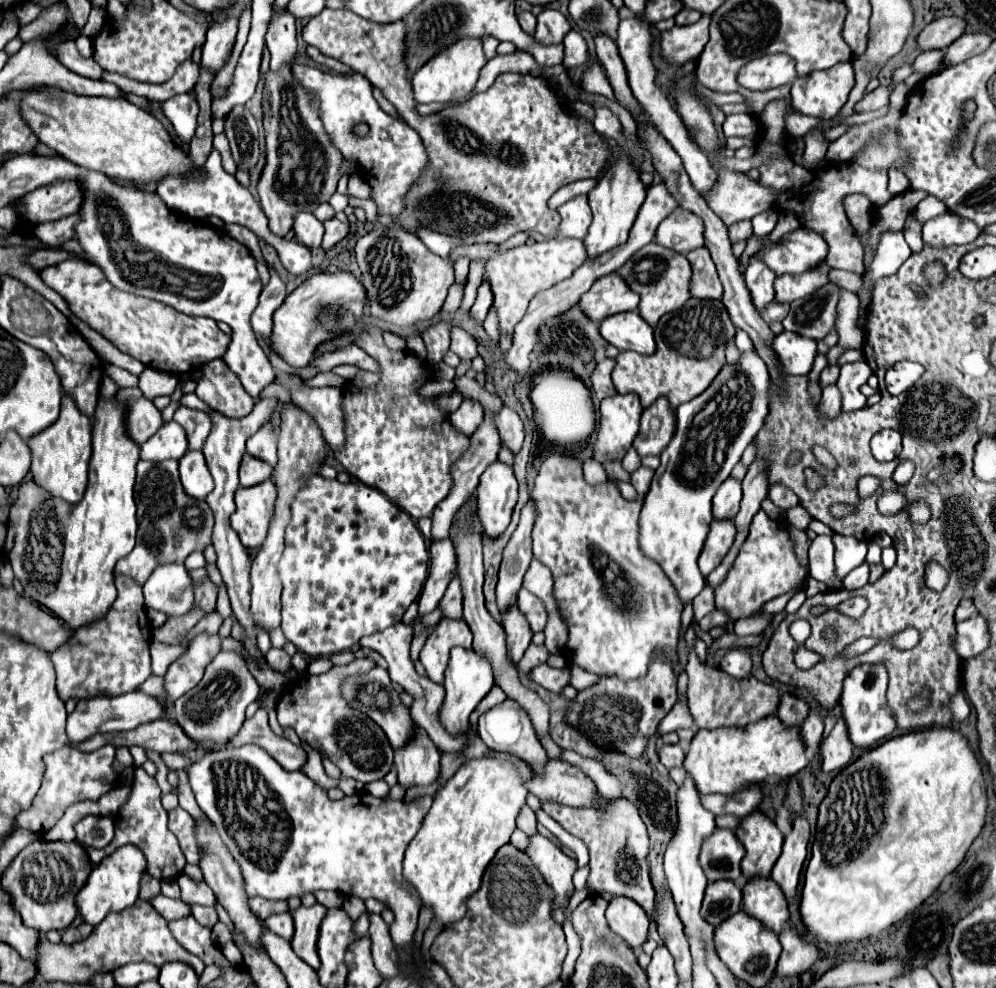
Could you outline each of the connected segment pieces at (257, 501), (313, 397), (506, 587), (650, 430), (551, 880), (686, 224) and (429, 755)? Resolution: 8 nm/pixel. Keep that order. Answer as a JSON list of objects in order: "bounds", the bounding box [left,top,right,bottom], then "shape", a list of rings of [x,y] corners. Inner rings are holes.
[{"bounds":[230,480,276,548],"shape":[[[272,480],[236,490],[236,512],[230,516],[230,526],[246,548],[260,548],[264,542],[274,514],[274,502],[276,486]]]},{"bounds":[276,370,346,450],"shape":[[[276,370],[276,380],[290,392],[290,400],[308,412],[322,430],[326,444],[340,450],[346,444],[346,424],[342,410],[342,390],[338,388],[310,388],[296,374]]]},{"bounds":[496,502,534,614],"shape":[[[528,502],[522,508],[518,528],[514,530],[510,542],[504,548],[504,558],[498,572],[498,584],[496,584],[496,598],[498,598],[498,610],[504,614],[510,606],[514,606],[518,590],[522,586],[522,578],[528,570],[528,564],[532,560],[532,524],[534,524],[534,512],[532,504]]]},{"bounds":[634,396,676,456],"shape":[[[660,396],[650,408],[644,410],[640,420],[640,432],[634,440],[634,448],[644,456],[660,456],[670,444],[676,430],[676,414],[666,396]]]},{"bounds":[526,832,577,908],"shape":[[[540,832],[530,836],[526,854],[540,868],[542,876],[556,894],[556,908],[568,908],[568,895],[574,889],[573,875],[577,869],[576,860],[568,858],[558,846],[554,846]]]},{"bounds":[654,208,704,254],"shape":[[[678,208],[658,226],[654,242],[678,254],[688,254],[690,250],[704,246],[702,232],[704,232],[702,220],[696,214]]]},{"bounds":[394,734,440,788],"shape":[[[428,734],[414,740],[408,748],[394,752],[394,764],[398,770],[398,784],[404,788],[430,786],[440,772],[440,750],[432,744]]]}]

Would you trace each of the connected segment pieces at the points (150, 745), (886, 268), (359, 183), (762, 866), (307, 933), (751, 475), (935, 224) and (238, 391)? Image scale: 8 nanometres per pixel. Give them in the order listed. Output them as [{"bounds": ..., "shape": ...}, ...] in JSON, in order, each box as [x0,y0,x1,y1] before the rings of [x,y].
[{"bounds":[78,718,196,754],"shape":[[[164,718],[142,724],[130,732],[120,732],[116,736],[92,738],[92,740],[88,740],[88,744],[78,744],[78,748],[88,752],[88,750],[96,750],[104,744],[128,746],[128,748],[142,746],[144,750],[152,750],[152,752],[160,752],[160,754],[176,752],[176,748],[196,748],[196,744],[192,744],[188,740],[188,736],[184,736],[184,730],[178,724],[170,724]]]},{"bounds":[858,232,912,316],"shape":[[[886,232],[880,236],[880,244],[876,250],[876,256],[868,268],[868,276],[864,278],[862,290],[858,292],[860,298],[860,312],[858,316],[862,316],[866,312],[866,306],[870,304],[872,298],[872,288],[880,278],[892,276],[902,264],[904,260],[908,260],[908,256],[912,256],[910,246],[904,240],[902,232]]]},{"bounds":[348,174,370,200],"shape":[[[352,174],[348,180],[348,192],[350,192],[350,196],[364,200],[364,198],[368,198],[370,188],[368,188],[368,184],[364,184],[364,180],[360,180],[360,174]]]},{"bounds":[734,810,782,878],"shape":[[[754,810],[740,820],[734,834],[746,848],[746,856],[742,860],[742,874],[746,878],[770,876],[770,870],[782,852],[782,834],[776,824],[762,812]]]},{"bounds":[290,902,326,970],"shape":[[[318,902],[314,906],[300,904],[296,910],[290,910],[290,914],[294,918],[294,936],[292,936],[290,946],[306,964],[318,970],[320,958],[316,952],[316,940],[318,940],[320,922],[326,916],[326,908]]]},{"bounds":[734,460,768,532],"shape":[[[754,460],[742,480],[742,502],[740,512],[734,518],[734,526],[738,532],[748,532],[754,514],[760,510],[760,502],[768,496],[768,476],[764,462]]]},{"bounds":[922,212,980,248],"shape":[[[950,212],[932,218],[922,228],[922,240],[934,248],[946,248],[952,244],[968,244],[972,242],[980,230],[970,220],[960,220],[960,216],[952,216]]]},{"bounds":[196,358,254,418],"shape":[[[222,358],[200,366],[200,374],[202,376],[196,382],[196,396],[212,410],[230,418],[244,418],[252,412],[254,398],[248,396],[240,384],[240,378],[226,366]]]}]

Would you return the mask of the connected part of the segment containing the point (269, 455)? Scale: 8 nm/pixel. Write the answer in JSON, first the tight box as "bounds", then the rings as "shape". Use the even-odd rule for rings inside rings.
{"bounds":[246,424,278,468],"shape":[[[264,424],[264,426],[248,440],[246,450],[248,450],[248,454],[256,456],[258,460],[268,462],[268,464],[274,468],[276,462],[278,462],[276,440],[278,440],[278,436],[276,436],[276,432],[272,430],[272,426],[270,426],[270,424]]]}

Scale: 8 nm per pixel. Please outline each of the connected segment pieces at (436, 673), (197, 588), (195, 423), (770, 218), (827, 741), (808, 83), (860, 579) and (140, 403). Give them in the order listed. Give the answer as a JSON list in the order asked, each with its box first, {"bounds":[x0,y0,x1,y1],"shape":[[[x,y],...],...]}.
[{"bounds":[420,618,472,684],"shape":[[[442,618],[438,622],[438,626],[434,628],[434,632],[428,636],[428,640],[420,652],[420,662],[426,668],[428,678],[442,684],[448,656],[454,646],[470,648],[472,646],[472,632],[468,630],[468,624],[464,620]]]},{"bounds":[194,580,218,614],"shape":[[[206,580],[202,586],[200,584],[194,584],[194,592],[196,592],[196,606],[198,608],[204,608],[208,614],[214,612],[218,588],[210,580]]]},{"bounds":[174,406,212,450],"shape":[[[180,406],[174,412],[174,422],[178,422],[186,430],[188,450],[202,450],[204,448],[204,442],[206,442],[210,430],[212,430],[210,414]]]},{"bounds":[752,210,778,236],"shape":[[[768,210],[768,212],[758,214],[758,216],[752,220],[754,234],[756,234],[756,236],[768,236],[768,234],[774,230],[776,222],[778,222],[778,212],[776,212],[776,210]]]},{"bounds":[820,720,852,774],"shape":[[[838,720],[838,724],[832,728],[830,736],[822,740],[820,752],[822,752],[822,772],[826,772],[826,774],[840,772],[850,764],[852,744],[848,744],[844,720]]]},{"bounds":[792,64,854,120],"shape":[[[836,64],[832,70],[796,76],[792,82],[792,104],[798,112],[822,120],[834,118],[854,88],[852,64]]]},{"bounds":[842,562,868,590],"shape":[[[864,562],[862,566],[854,568],[854,570],[844,578],[844,582],[842,582],[842,586],[848,588],[848,590],[862,588],[862,586],[866,586],[866,584],[868,584],[868,564],[866,564],[866,562]]]},{"bounds":[126,398,164,444],"shape":[[[138,398],[134,402],[128,402],[126,406],[126,434],[134,444],[144,444],[164,422],[162,416],[158,412],[158,408],[146,400],[146,398]]]}]

